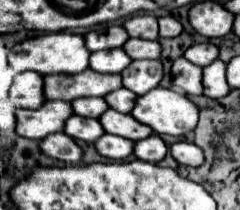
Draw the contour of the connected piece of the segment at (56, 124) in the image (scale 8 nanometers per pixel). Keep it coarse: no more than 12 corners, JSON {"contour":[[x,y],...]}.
{"contour":[[68,102],[16,110],[16,134],[42,140],[72,116]]}

